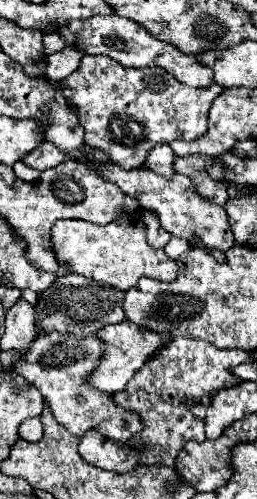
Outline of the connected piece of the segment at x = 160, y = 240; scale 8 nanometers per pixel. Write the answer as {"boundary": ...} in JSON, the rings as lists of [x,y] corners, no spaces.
{"boundary":[[[143,211],[143,223],[145,223],[145,227],[147,227],[149,245],[153,245],[153,247],[165,247],[165,245],[169,243],[171,235],[165,233],[165,229],[161,227],[161,223],[157,221],[157,215]]]}

